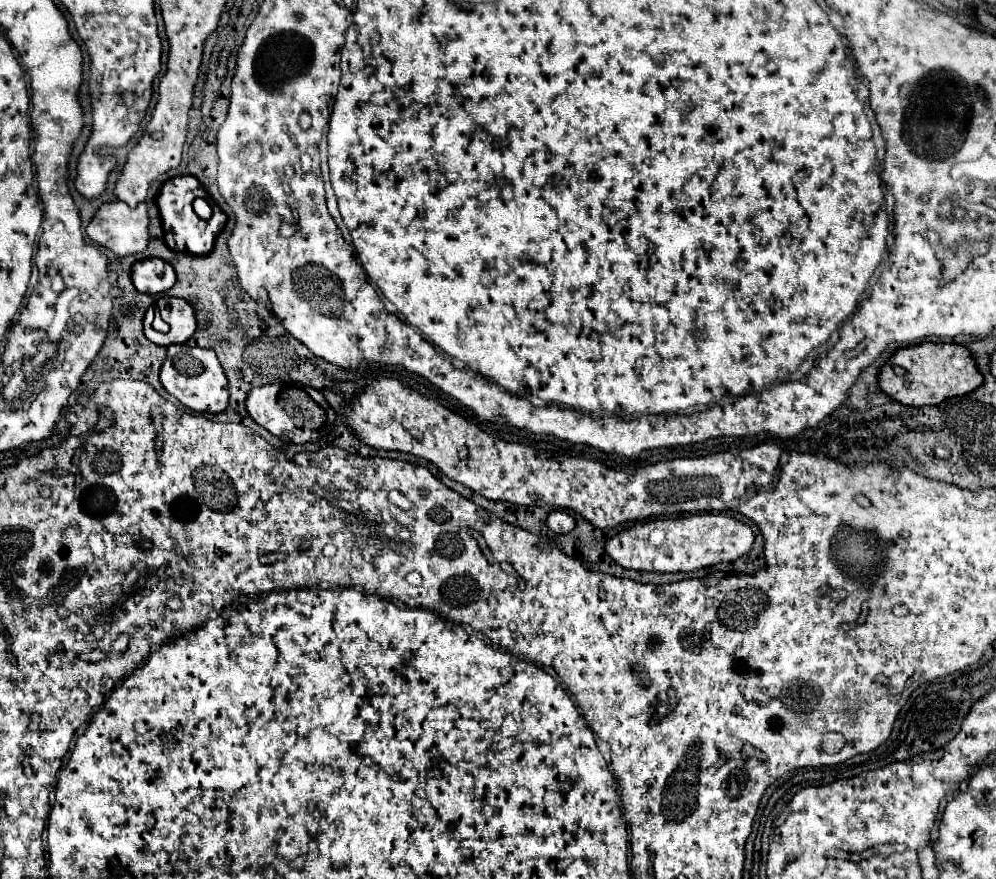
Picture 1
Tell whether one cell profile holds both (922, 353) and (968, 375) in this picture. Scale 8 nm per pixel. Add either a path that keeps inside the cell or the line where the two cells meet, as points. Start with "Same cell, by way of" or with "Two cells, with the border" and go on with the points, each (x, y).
Same cell, by way of (966, 375)

